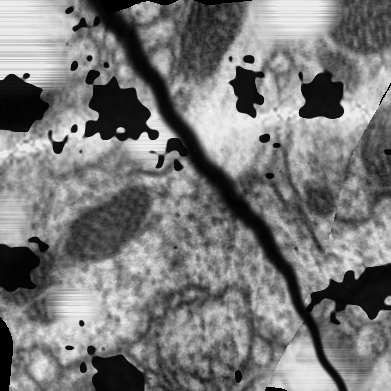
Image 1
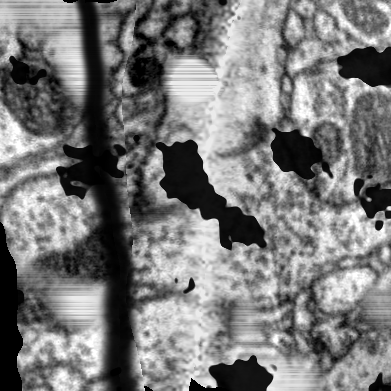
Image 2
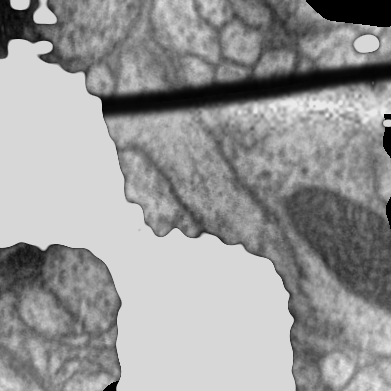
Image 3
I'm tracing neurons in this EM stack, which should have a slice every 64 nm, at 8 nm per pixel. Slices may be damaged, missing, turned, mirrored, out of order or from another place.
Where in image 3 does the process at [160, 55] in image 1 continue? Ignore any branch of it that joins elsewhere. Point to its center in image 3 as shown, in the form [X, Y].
[195, 75]

